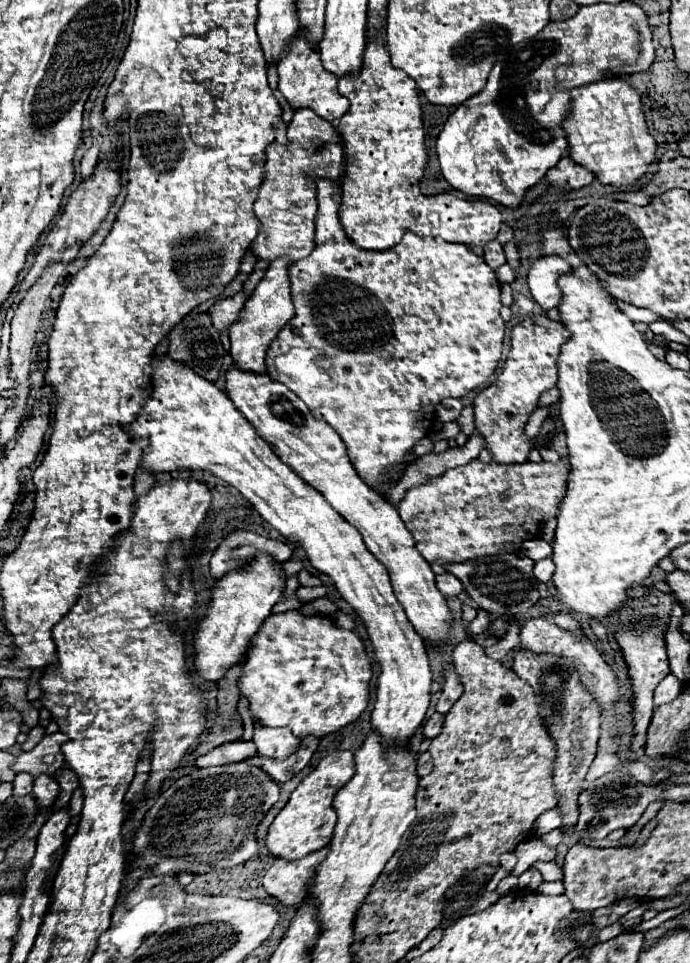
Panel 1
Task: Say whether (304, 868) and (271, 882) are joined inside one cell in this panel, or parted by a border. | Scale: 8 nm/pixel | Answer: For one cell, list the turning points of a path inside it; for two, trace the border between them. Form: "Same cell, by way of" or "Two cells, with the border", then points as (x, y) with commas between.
Same cell, by way of (287, 877)

